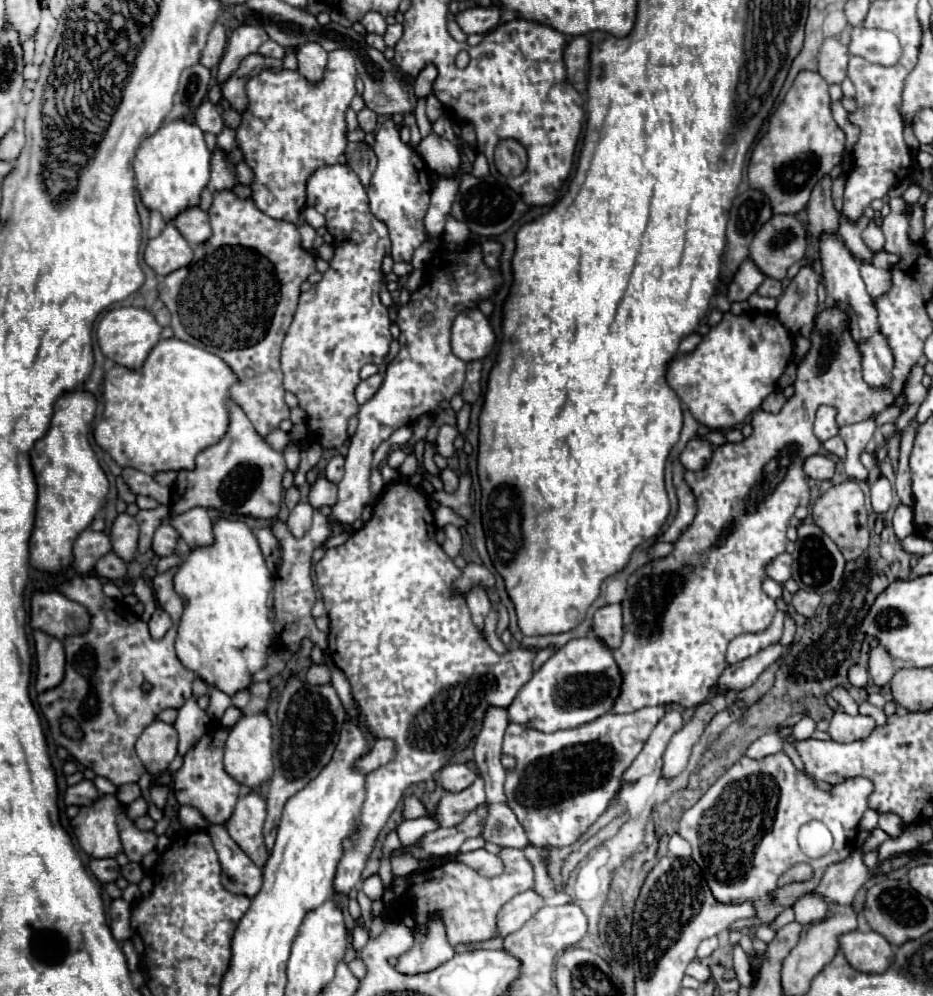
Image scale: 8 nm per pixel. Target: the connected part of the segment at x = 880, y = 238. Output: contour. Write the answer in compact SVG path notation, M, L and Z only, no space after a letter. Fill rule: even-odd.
M873 220L869 222L869 226L863 230L863 242L867 244L867 248L877 253L884 248L885 237L881 228L873 224Z

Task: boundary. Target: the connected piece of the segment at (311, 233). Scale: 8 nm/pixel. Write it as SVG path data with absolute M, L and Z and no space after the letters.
M299 226L301 230L301 240L303 240L303 246L307 252L313 252L315 246L313 246L313 238L317 236L317 232L311 228L311 226Z

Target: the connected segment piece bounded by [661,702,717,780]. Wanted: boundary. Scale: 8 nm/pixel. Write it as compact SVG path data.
M703 702L703 704L699 704L695 708L693 718L689 718L683 724L683 728L673 734L673 738L669 740L669 744L667 744L665 752L663 752L661 776L665 780L673 780L675 776L679 776L685 770L693 746L699 742L699 738L703 736L707 724L711 722L711 718L715 714L717 714L717 710L713 708L713 704L711 702Z

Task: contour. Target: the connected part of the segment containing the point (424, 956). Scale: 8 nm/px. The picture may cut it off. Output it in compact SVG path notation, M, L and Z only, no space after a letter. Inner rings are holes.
M429 920L425 926L419 926L419 940L415 946L399 956L397 972L401 974L421 974L429 972L443 962L447 962L455 950L445 938L445 928L441 920Z

